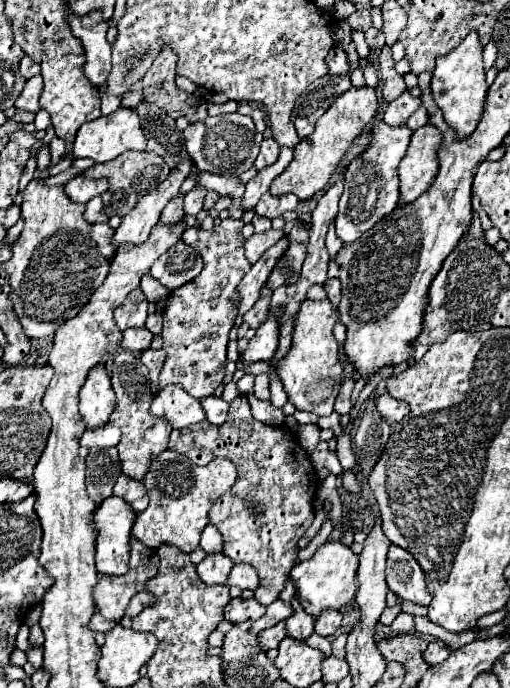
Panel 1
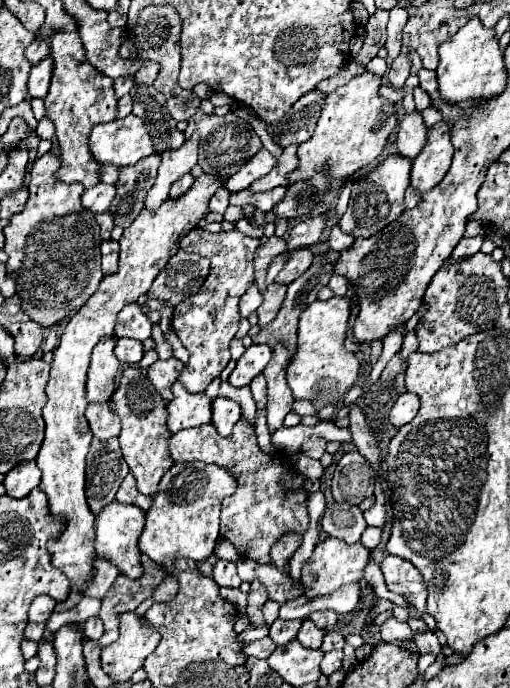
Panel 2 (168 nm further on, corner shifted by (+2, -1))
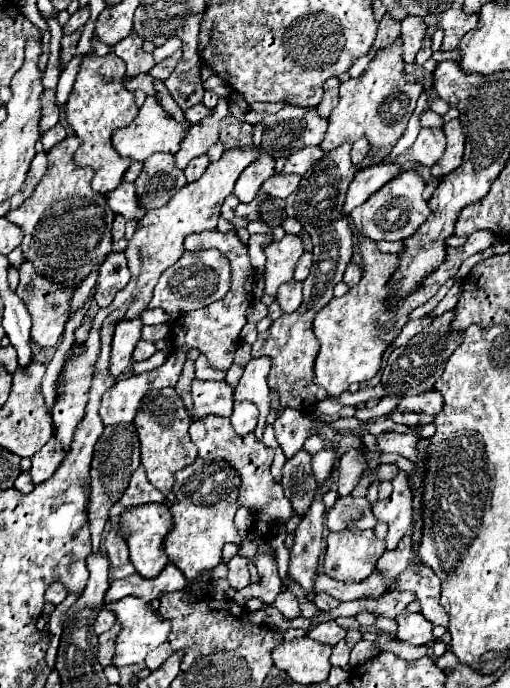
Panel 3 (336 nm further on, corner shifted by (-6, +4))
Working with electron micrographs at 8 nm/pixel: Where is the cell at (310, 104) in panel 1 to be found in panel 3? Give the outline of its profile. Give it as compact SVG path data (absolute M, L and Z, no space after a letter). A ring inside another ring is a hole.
M284 107L274 115L264 115L262 149L274 159L288 157L294 149L318 145L328 127L328 119L318 115L316 107Z

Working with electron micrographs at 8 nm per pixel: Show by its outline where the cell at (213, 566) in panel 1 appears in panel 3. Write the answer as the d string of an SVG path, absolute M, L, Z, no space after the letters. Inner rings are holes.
M236 555L228 561L228 581L234 589L244 589L250 585L250 573L248 573L248 559L242 555Z

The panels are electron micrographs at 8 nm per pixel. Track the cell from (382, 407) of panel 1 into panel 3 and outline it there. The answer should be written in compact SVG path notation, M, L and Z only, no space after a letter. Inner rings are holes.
M430 389L430 391L424 391L420 395L414 395L414 397L404 397L396 411L400 413L428 413L428 415L436 415L440 409L442 409L442 395L436 391L436 389Z

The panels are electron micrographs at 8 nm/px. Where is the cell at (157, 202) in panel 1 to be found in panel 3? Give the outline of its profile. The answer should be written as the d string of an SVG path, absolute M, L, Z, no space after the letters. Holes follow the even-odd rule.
M220 99L216 105L214 115L204 117L200 123L190 125L186 137L180 143L180 149L174 153L174 163L184 169L188 167L190 159L206 155L206 151L218 143L218 133L220 133L220 119L228 115L228 101Z

